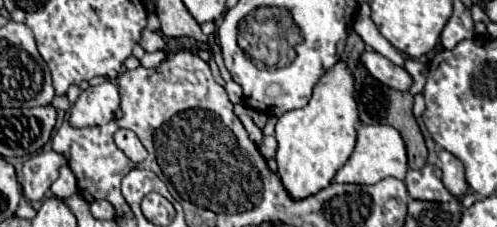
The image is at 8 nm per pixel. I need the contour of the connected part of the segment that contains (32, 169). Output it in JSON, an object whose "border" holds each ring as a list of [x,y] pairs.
{"border":[[[39,151],[23,165],[23,195],[29,201],[39,201],[47,195],[49,185],[59,177],[59,167],[65,167],[67,157],[57,151]]]}

